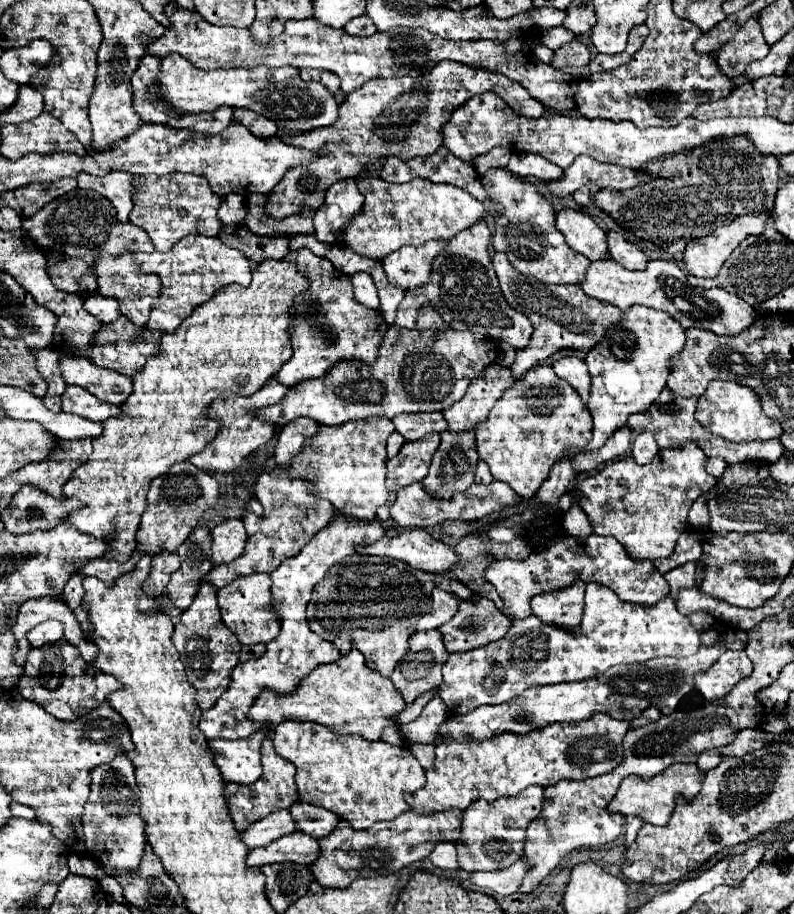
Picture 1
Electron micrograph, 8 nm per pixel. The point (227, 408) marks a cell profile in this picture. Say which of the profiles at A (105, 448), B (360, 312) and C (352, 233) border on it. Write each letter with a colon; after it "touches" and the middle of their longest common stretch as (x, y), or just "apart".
A: touches (219, 420)
B: touches (282, 381)
C: apart

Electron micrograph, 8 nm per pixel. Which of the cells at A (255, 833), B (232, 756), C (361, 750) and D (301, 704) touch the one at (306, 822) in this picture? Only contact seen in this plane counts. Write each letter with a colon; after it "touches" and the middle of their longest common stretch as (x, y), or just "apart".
A: touches (294, 819)
B: apart
C: touches (320, 807)
D: apart

